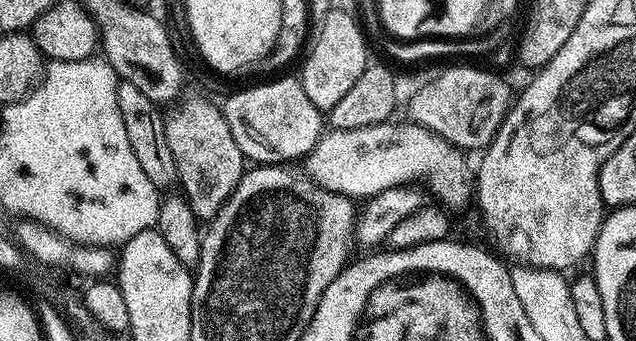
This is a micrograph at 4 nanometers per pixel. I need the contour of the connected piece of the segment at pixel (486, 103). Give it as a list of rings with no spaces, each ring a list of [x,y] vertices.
[[[448,67],[413,93],[408,115],[415,126],[424,127],[457,149],[484,149],[504,123],[513,99],[514,91],[508,88],[507,81],[492,71],[483,71],[480,67]]]

